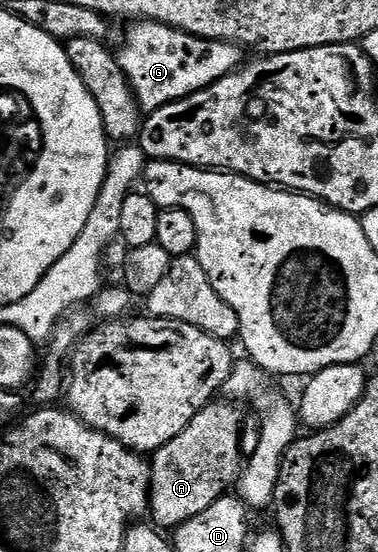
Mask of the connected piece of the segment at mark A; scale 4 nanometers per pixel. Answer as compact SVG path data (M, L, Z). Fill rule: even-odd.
M214 400L209 405L204 406L195 416L195 420L191 420L191 424L187 424L187 428L183 428L183 432L179 432L179 436L175 436L175 440L163 444L163 448L153 451L151 455L151 461L148 463L148 513L151 518L153 514L154 520L152 519L152 521L162 531L172 531L174 528L182 526L187 520L191 520L191 516L199 516L199 512L207 512L207 508L211 508L211 504L215 504L215 500L226 497L228 490L225 489L232 482L234 485L235 479L242 469L241 410L237 407L240 405L233 400L221 401Z

